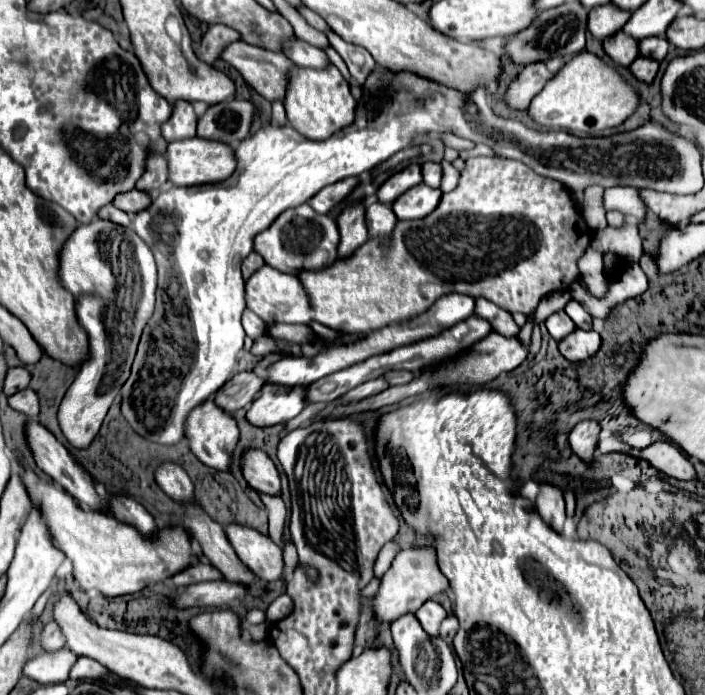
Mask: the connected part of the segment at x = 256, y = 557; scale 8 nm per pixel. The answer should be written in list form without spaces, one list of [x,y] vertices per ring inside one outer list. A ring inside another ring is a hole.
[[[236,523],[226,527],[226,535],[240,561],[246,563],[264,583],[284,579],[282,549],[268,535]]]

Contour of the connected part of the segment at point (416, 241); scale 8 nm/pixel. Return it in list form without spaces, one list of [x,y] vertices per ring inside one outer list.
[[[470,157],[464,163],[464,169],[460,171],[460,181],[456,185],[454,191],[450,193],[442,193],[442,199],[438,203],[438,207],[426,217],[426,219],[414,219],[414,221],[398,221],[394,231],[382,239],[368,239],[362,247],[358,247],[358,251],[354,251],[354,255],[346,257],[346,259],[338,259],[336,263],[328,265],[322,271],[304,271],[300,273],[300,281],[304,283],[308,295],[310,295],[310,303],[312,303],[312,315],[314,321],[320,321],[322,325],[328,325],[332,329],[338,331],[346,331],[350,335],[354,333],[370,333],[376,329],[382,329],[386,325],[392,323],[400,323],[404,319],[416,317],[424,311],[428,311],[432,307],[432,303],[436,299],[440,299],[446,293],[460,293],[460,295],[470,295],[474,299],[484,297],[484,299],[492,299],[492,303],[498,303],[498,307],[510,311],[510,313],[524,313],[528,315],[530,311],[534,311],[534,307],[538,307],[540,299],[546,297],[548,293],[556,293],[556,291],[568,291],[570,285],[574,281],[580,279],[580,269],[578,269],[578,259],[586,253],[590,241],[592,241],[594,233],[588,227],[588,223],[584,221],[582,213],[578,211],[570,191],[548,177],[542,177],[538,173],[534,173],[530,167],[526,167],[524,163],[518,163],[514,159],[500,159],[500,157]]]

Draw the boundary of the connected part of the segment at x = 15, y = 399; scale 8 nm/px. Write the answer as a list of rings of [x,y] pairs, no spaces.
[[[24,389],[24,391],[18,391],[12,397],[8,397],[8,405],[28,417],[38,417],[38,409],[40,409],[38,395],[32,389]]]

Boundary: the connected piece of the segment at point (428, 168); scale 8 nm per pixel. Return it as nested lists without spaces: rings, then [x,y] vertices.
[[[432,161],[422,163],[422,179],[430,187],[440,187],[440,179],[442,179],[440,163],[432,163]]]

